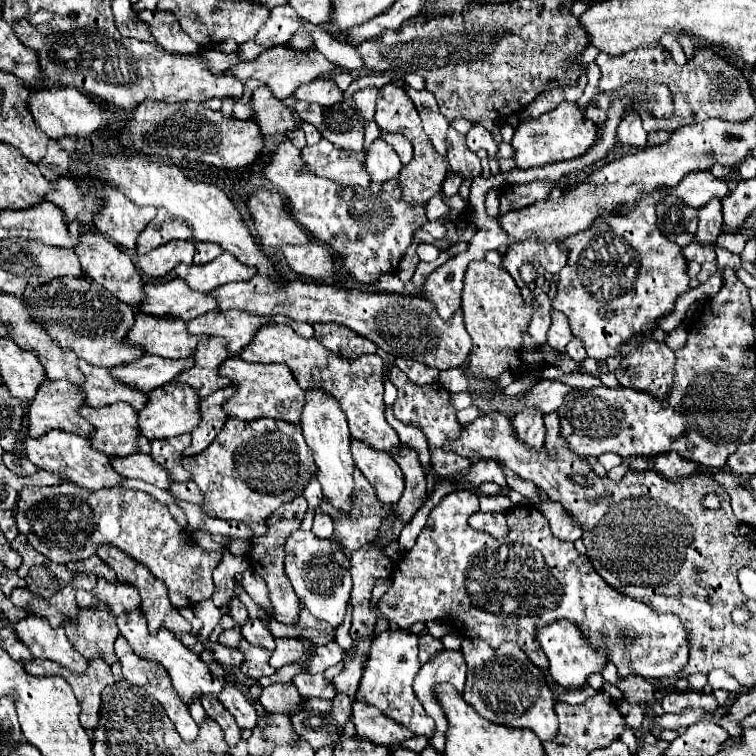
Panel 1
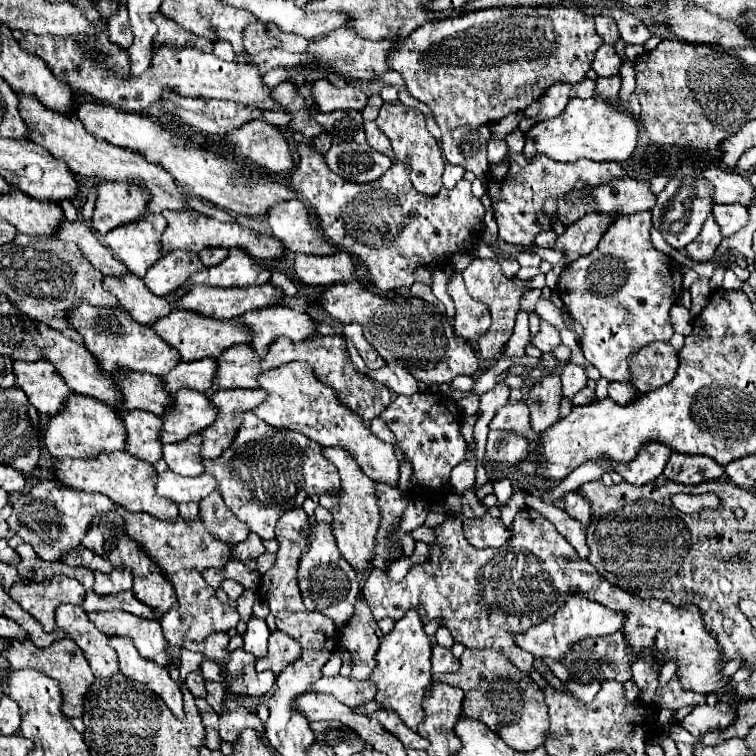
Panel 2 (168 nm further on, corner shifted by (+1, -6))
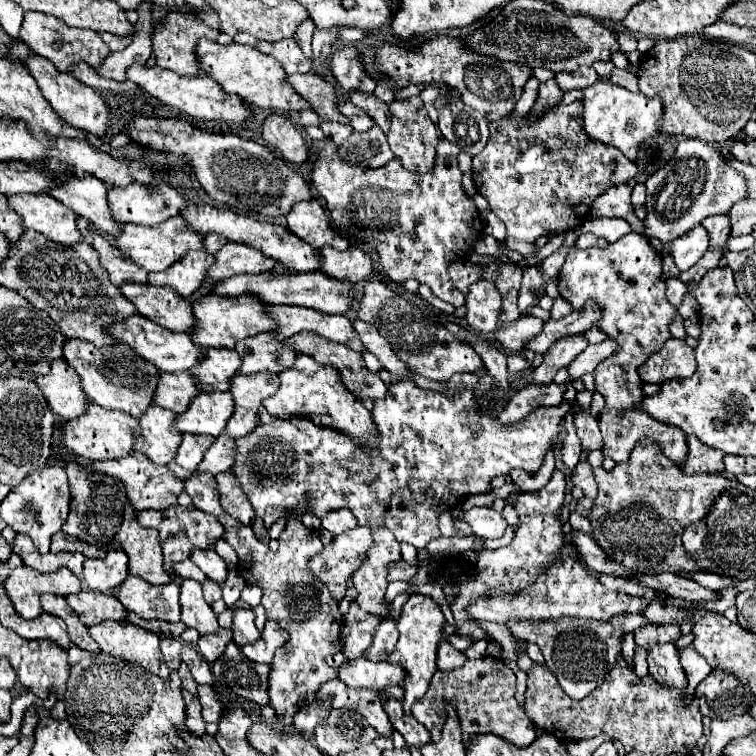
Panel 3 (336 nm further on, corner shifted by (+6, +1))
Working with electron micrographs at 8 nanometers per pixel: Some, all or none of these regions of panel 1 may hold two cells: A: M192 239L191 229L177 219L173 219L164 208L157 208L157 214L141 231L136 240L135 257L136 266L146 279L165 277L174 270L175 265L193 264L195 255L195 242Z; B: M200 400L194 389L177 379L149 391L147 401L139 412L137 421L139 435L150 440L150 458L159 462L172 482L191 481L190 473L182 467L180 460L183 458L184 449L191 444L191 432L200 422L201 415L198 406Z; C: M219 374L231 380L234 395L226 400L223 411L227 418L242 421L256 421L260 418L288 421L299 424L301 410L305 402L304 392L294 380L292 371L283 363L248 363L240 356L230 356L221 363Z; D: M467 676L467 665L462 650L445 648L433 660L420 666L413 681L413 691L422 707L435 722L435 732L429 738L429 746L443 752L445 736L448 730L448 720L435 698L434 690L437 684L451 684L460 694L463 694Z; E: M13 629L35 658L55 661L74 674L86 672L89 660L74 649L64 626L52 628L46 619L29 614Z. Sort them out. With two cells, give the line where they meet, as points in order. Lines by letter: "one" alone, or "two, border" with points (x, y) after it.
A: two, border (190, 240), (169, 240), (135, 257)
B: two, border (190, 433), (183, 432), (175, 436), (152, 438), (150, 440)
C: one
D: one
E: one

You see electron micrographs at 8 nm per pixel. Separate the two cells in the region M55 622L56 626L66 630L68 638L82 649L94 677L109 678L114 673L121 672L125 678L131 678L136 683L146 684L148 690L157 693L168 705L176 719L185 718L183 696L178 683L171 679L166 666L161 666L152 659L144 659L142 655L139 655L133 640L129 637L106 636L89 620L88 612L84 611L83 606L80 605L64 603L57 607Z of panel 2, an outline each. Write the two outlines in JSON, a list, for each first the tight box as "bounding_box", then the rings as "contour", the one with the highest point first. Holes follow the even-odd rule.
[{"bounding_box":[55,604,119,678],"contour":[[[62,604],[55,610],[55,622],[82,649],[94,677],[109,678],[119,672],[116,652],[108,645],[109,636],[95,627],[83,606]]]},{"bounding_box":[108,636,185,719],"contour":[[[109,636],[108,645],[115,650],[119,672],[125,675],[125,678],[146,684],[148,690],[154,691],[165,701],[176,719],[185,718],[180,686],[171,679],[166,666],[161,666],[152,659],[144,659],[129,637]]]}]

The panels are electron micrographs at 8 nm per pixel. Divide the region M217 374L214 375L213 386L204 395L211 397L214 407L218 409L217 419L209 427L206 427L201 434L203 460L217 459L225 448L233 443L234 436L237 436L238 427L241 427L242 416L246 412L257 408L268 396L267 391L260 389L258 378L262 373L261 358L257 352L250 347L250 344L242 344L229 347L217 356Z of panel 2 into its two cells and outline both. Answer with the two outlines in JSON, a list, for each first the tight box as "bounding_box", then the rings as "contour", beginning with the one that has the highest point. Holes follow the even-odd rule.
[{"bounding_box":[204,344,262,397],"contour":[[[250,344],[229,347],[217,356],[216,361],[217,374],[214,375],[213,386],[210,386],[209,391],[205,392],[204,395],[212,397],[218,390],[260,388],[258,378],[262,373],[261,358],[257,356],[257,352],[250,347]]]},{"bounding_box":[201,389,268,460],"contour":[[[229,389],[215,391],[211,399],[218,409],[217,419],[201,434],[203,460],[217,459],[233,443],[241,427],[242,416],[257,408],[268,396],[263,389]]]}]

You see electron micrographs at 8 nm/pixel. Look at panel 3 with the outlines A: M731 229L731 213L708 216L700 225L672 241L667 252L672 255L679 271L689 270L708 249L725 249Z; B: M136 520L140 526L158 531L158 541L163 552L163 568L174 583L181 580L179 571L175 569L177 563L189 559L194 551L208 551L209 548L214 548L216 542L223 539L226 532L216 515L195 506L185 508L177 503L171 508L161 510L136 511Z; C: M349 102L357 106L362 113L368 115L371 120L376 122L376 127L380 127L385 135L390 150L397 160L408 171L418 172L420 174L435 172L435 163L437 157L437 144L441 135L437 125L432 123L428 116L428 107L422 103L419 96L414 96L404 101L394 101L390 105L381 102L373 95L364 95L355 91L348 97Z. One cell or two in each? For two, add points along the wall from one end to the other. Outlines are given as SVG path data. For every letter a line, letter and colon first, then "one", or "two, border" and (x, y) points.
A: two, border (701, 222), (709, 235), (709, 248)
B: one
C: two, border (389, 105), (388, 118), (390, 125), (387, 135)

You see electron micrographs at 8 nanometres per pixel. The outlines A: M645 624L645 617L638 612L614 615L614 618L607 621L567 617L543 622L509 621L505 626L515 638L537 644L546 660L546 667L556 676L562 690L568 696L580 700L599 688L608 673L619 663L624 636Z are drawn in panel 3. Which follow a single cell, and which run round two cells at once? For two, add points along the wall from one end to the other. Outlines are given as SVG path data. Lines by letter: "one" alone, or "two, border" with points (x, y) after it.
A: one

